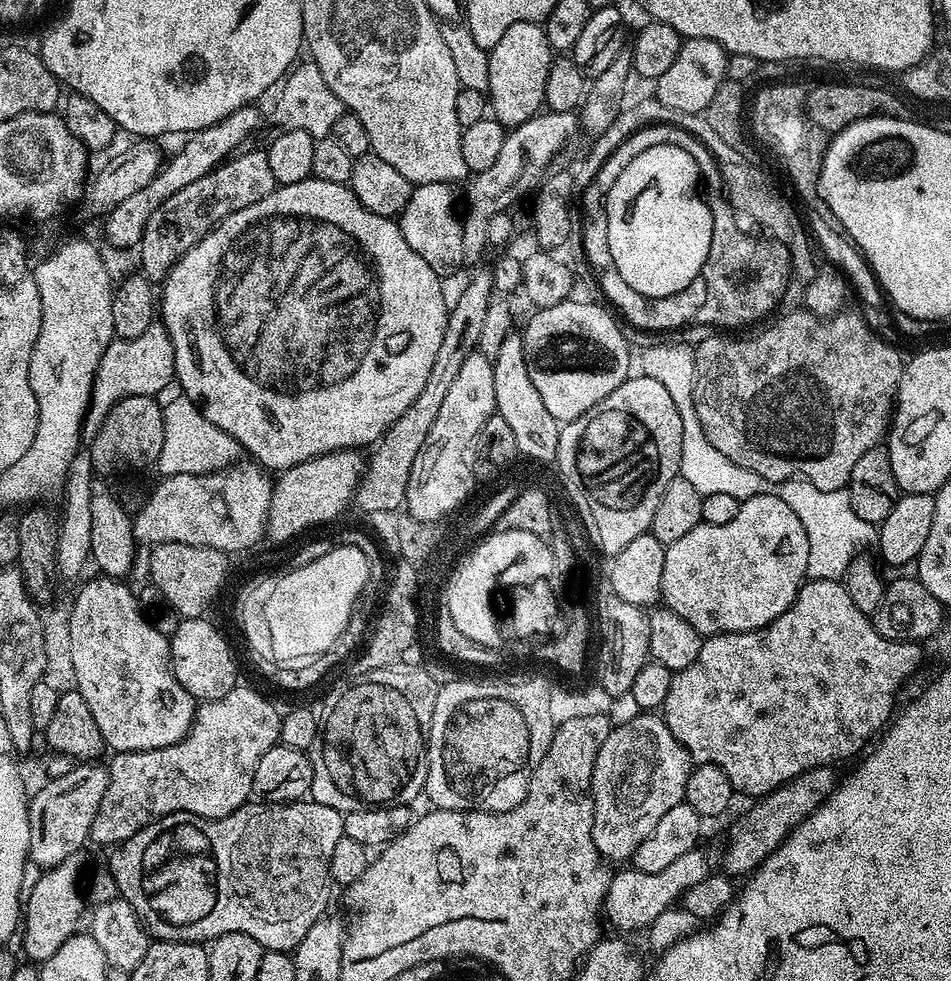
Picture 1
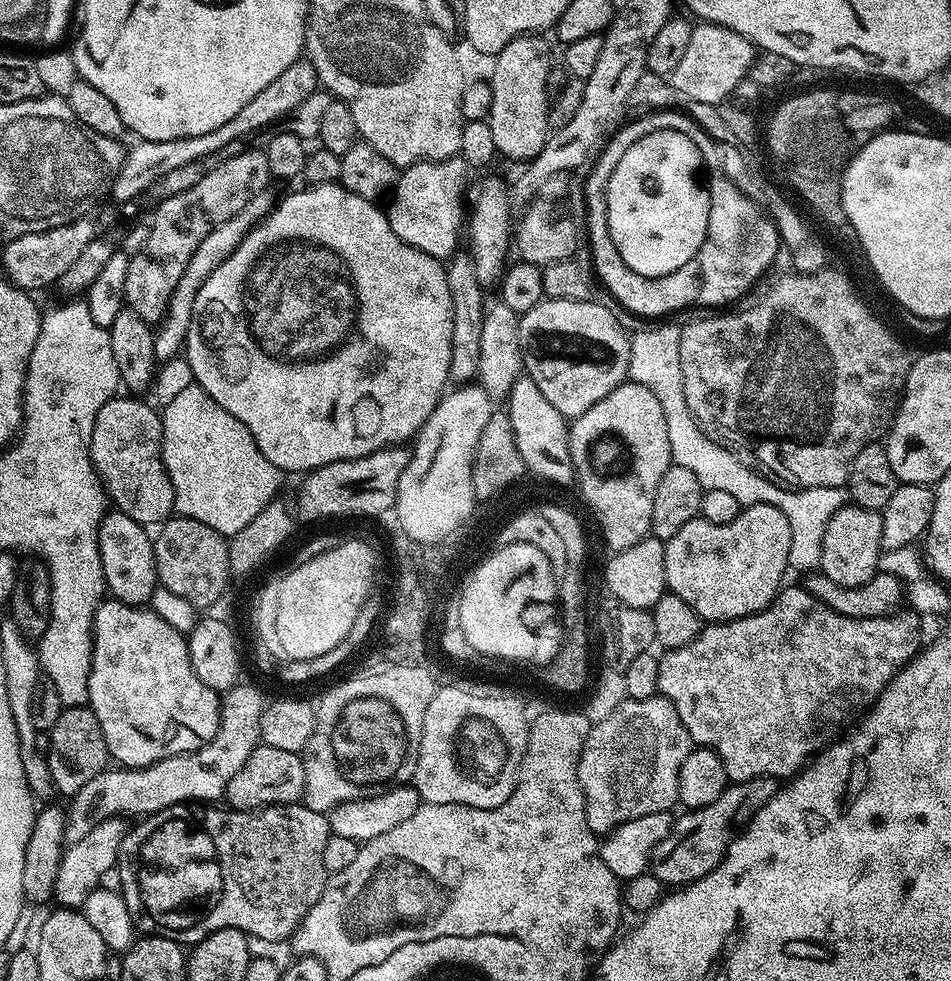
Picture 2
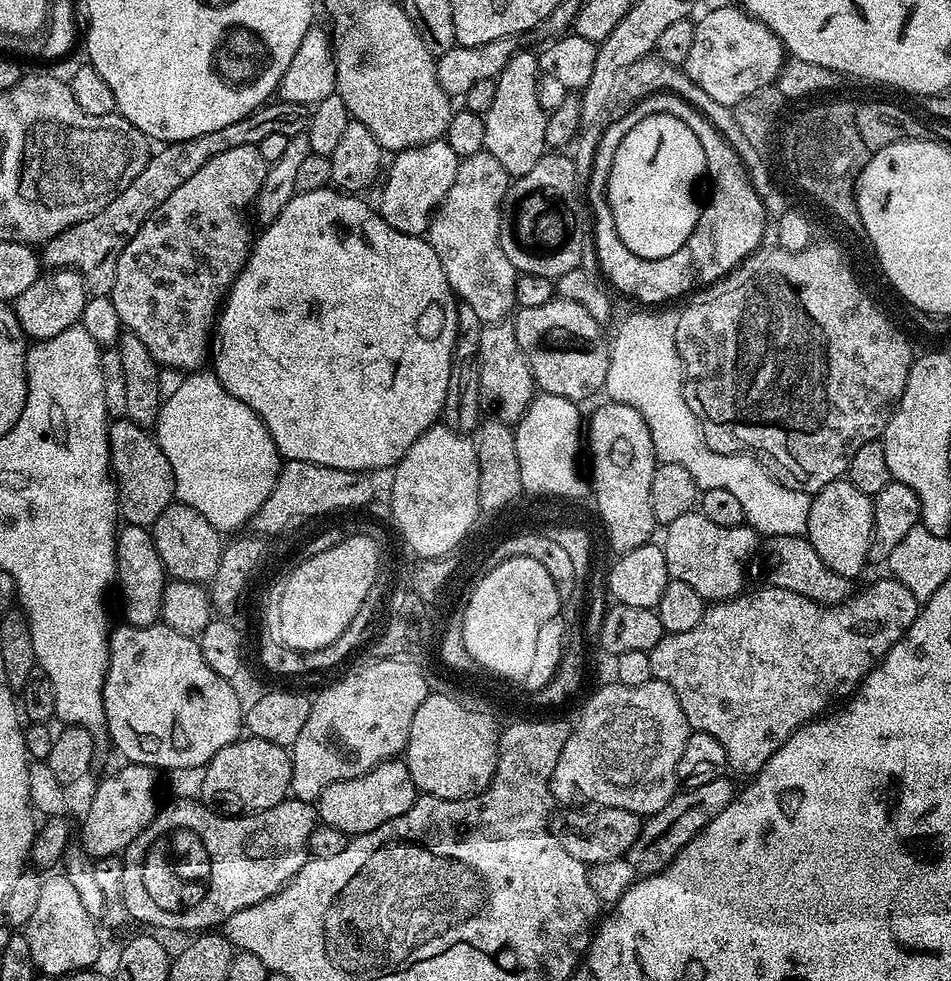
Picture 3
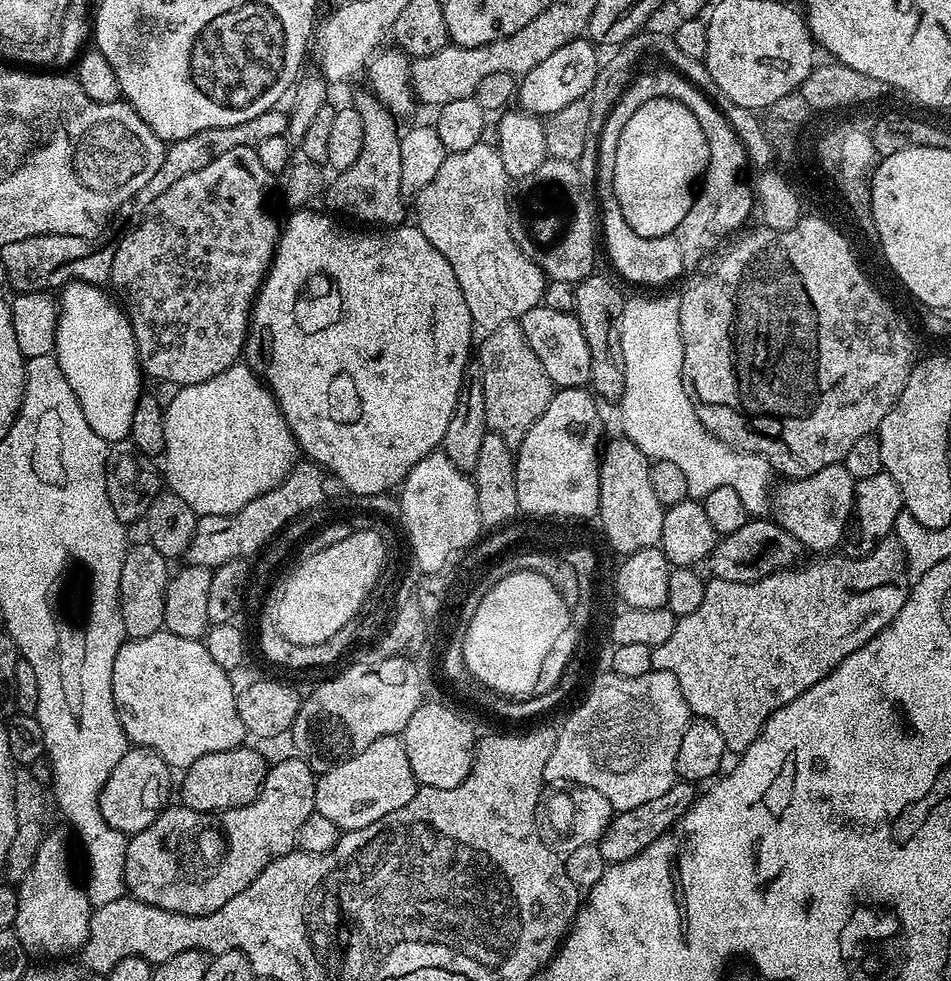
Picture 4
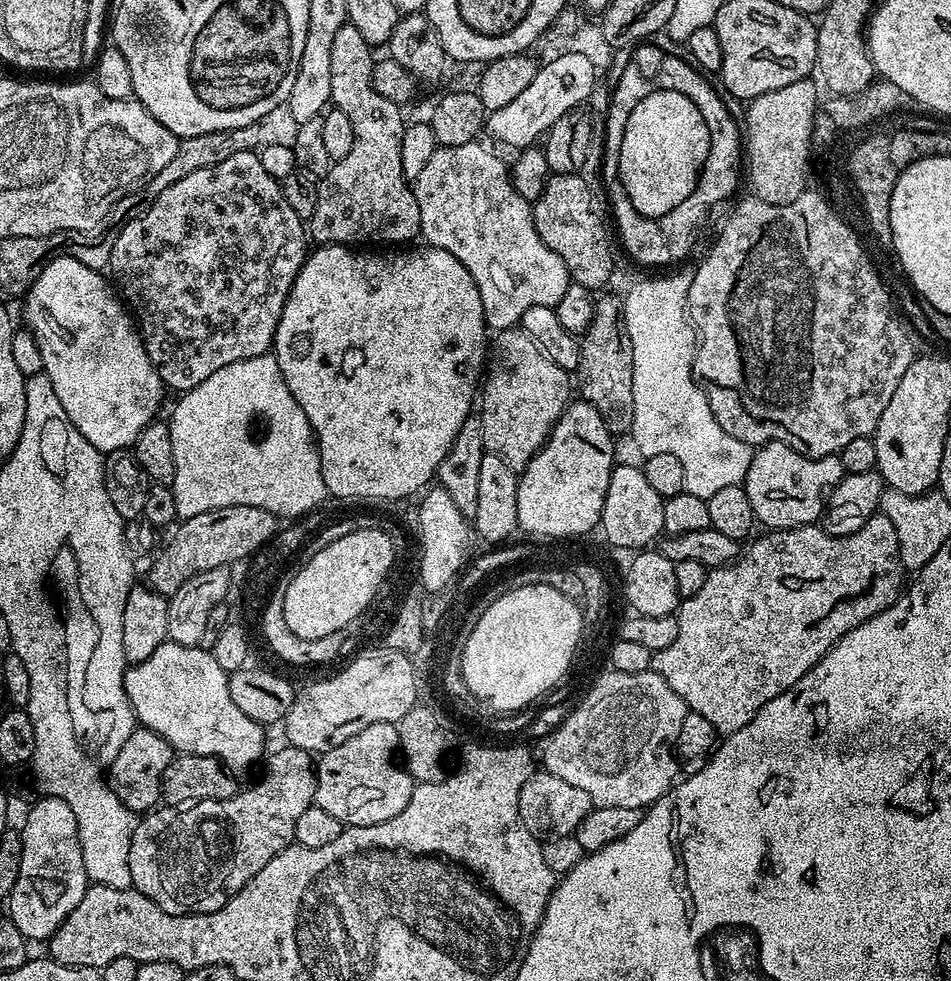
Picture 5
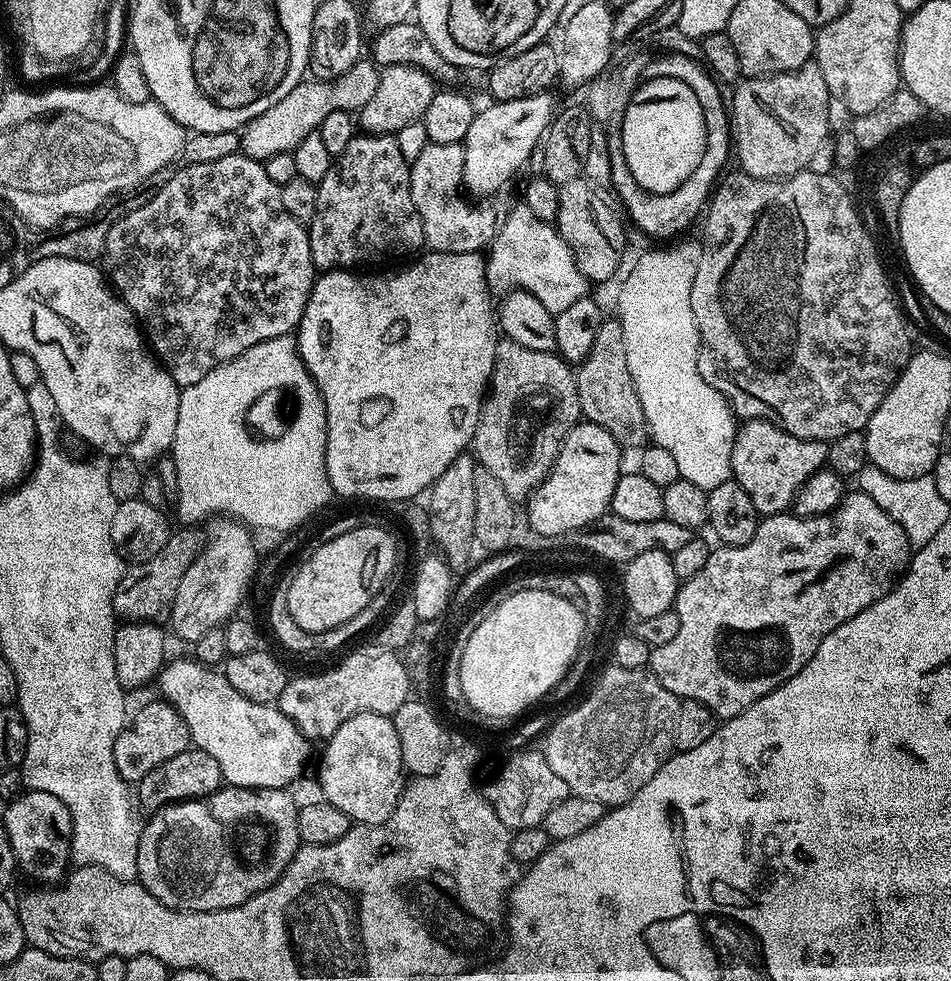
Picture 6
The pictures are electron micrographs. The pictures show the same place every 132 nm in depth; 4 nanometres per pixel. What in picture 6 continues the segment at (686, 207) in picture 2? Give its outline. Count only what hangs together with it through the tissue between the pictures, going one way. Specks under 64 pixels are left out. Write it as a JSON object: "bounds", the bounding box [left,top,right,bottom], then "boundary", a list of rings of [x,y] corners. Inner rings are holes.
{"bounds":[620,76,706,194],"boundary":[[[657,76],[644,82],[633,92],[620,123],[622,152],[638,185],[654,194],[669,194],[682,186],[702,161],[706,118],[702,106],[698,106],[698,97],[686,82]]]}

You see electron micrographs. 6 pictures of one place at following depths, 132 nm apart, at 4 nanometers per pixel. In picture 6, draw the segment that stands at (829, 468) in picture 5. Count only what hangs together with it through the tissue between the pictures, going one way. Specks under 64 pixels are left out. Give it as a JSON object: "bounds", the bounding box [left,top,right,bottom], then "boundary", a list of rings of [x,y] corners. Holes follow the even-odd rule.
{"bounds":[732,420,828,517],"boundary":[[[746,420],[737,427],[732,451],[732,479],[754,502],[761,517],[787,513],[798,490],[819,468],[828,463],[828,444],[822,440],[794,438],[768,420]]]}

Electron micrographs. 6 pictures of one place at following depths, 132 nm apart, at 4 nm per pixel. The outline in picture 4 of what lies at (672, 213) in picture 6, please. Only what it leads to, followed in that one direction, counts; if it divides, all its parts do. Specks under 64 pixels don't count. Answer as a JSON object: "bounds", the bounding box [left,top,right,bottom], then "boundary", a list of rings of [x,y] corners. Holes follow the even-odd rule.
{"bounds":[638,66,754,270],"boundary":[[[662,66],[662,74],[648,76],[638,84],[638,98],[645,100],[642,106],[654,98],[670,98],[674,102],[682,102],[682,106],[686,106],[686,110],[698,118],[698,126],[702,126],[702,134],[706,134],[708,158],[699,190],[693,197],[690,210],[673,232],[675,241],[682,249],[686,270],[693,270],[722,238],[747,220],[751,210],[753,213],[754,190],[743,175],[744,164],[749,163],[748,152],[720,109],[707,96],[703,96],[681,72],[678,72],[676,78],[676,73],[670,74],[670,67]]]}

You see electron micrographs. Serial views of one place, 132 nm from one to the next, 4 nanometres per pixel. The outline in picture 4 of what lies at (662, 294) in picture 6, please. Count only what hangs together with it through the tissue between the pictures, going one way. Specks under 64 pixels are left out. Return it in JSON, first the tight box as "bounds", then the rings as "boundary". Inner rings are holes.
{"bounds":[618,295,774,514],"boundary":[[[629,295],[624,302],[622,310],[622,318],[620,319],[620,337],[622,338],[622,362],[624,363],[624,393],[620,395],[618,407],[620,407],[620,424],[624,427],[623,435],[630,442],[634,442],[634,446],[638,446],[638,450],[642,450],[642,454],[647,456],[649,461],[661,460],[662,462],[674,462],[674,466],[679,466],[682,474],[686,477],[686,486],[688,487],[689,497],[703,498],[706,494],[710,494],[710,490],[718,490],[718,486],[731,486],[734,491],[742,498],[742,503],[746,505],[746,510],[750,514],[764,514],[770,508],[770,489],[773,487],[774,469],[768,463],[768,459],[759,456],[757,452],[742,452],[739,448],[732,448],[729,444],[724,444],[711,432],[707,432],[700,421],[700,413],[695,404],[692,402],[687,390],[684,389],[682,382],[682,354],[684,347],[682,346],[682,338],[680,337],[680,296],[631,296]]]}

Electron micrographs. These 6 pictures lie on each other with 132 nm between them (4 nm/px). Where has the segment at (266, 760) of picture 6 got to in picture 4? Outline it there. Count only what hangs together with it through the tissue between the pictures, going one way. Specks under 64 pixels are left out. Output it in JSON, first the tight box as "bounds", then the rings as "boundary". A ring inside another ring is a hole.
{"bounds":[112,630,245,770],"boundary":[[[167,630],[150,634],[150,638],[125,639],[118,658],[114,658],[112,675],[118,722],[135,747],[157,752],[173,770],[189,768],[202,754],[239,748],[245,743],[232,679],[210,658],[203,639],[178,638]]]}

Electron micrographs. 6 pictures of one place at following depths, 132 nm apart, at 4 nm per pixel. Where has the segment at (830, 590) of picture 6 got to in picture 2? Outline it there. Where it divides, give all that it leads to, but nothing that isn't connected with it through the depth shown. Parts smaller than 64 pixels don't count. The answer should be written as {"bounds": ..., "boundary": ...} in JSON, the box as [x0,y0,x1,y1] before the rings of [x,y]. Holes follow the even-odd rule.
{"bounds":[658,586,922,784],"boundary":[[[802,586],[788,587],[781,587],[780,593],[773,598],[772,604],[766,606],[758,614],[737,620],[705,623],[701,627],[700,633],[690,642],[686,642],[686,646],[669,648],[660,656],[660,665],[658,666],[659,695],[669,700],[674,706],[674,710],[678,710],[678,718],[682,718],[682,726],[686,726],[693,745],[714,750],[714,754],[718,754],[718,758],[722,758],[722,766],[726,766],[729,781],[737,784],[763,776],[791,778],[797,775],[800,769],[805,767],[813,757],[823,752],[829,744],[841,739],[842,734],[847,733],[867,713],[878,697],[887,690],[889,682],[916,657],[916,653],[922,648],[922,643],[920,644],[920,623],[922,620],[912,610],[900,610],[895,614],[878,618],[846,618],[842,614],[831,612],[822,602],[818,602],[818,598],[814,598]]]}

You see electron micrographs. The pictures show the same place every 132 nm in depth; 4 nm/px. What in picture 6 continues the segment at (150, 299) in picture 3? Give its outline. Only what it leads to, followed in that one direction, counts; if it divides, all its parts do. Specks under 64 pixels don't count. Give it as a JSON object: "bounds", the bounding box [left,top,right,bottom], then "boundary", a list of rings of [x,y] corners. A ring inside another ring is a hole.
{"bounds":[102,154,318,389],"boundary":[[[237,154],[218,158],[218,162],[202,162],[201,164],[184,164],[173,171],[172,177],[151,193],[145,204],[132,208],[121,220],[112,220],[108,225],[106,246],[102,257],[102,271],[110,281],[111,287],[125,300],[128,309],[133,312],[137,321],[142,322],[147,329],[146,340],[157,360],[168,371],[170,378],[180,385],[181,389],[188,388],[206,377],[219,364],[238,358],[246,350],[263,340],[273,340],[279,336],[287,336],[300,327],[300,319],[306,310],[306,302],[312,293],[312,285],[316,283],[318,269],[310,258],[310,242],[305,225],[298,223],[282,206],[280,185],[270,182],[263,163],[252,160],[249,156]]]}

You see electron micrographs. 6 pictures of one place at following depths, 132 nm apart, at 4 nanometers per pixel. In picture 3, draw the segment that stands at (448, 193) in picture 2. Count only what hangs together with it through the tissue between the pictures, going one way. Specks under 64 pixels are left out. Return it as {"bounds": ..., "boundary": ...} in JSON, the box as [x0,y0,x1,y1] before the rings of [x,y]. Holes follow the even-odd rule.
{"bounds":[378,138,461,236],"boundary":[[[441,138],[413,148],[403,148],[391,159],[392,165],[389,168],[387,165],[386,175],[382,180],[384,189],[380,192],[380,204],[378,203],[380,217],[394,226],[394,230],[402,230],[402,234],[424,236],[432,221],[432,213],[440,205],[442,198],[446,198],[450,186],[454,186],[461,157],[450,150],[447,139]]]}

